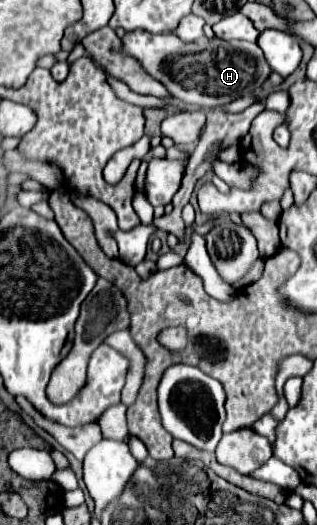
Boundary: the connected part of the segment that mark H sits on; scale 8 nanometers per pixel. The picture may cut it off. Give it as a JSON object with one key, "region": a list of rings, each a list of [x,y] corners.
{"region":[[[132,30],[122,38],[120,52],[136,58],[152,78],[162,82],[170,94],[174,94],[174,98],[200,108],[218,108],[242,98],[262,86],[270,74],[270,66],[266,66],[262,50],[252,42],[226,42],[204,36],[198,42],[186,44],[176,34]]]}

